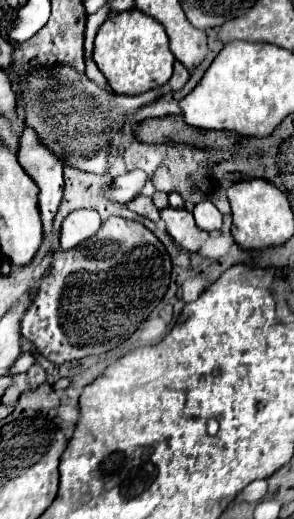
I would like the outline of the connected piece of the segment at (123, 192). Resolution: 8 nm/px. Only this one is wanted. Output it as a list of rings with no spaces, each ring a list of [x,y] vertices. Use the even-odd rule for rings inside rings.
[[[132,170],[132,172],[126,172],[118,178],[112,180],[110,188],[106,190],[106,198],[110,202],[120,202],[120,204],[128,204],[134,196],[140,194],[144,182],[148,180],[148,176],[142,172],[142,170]]]

